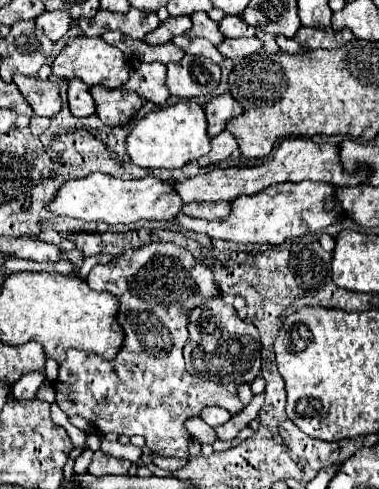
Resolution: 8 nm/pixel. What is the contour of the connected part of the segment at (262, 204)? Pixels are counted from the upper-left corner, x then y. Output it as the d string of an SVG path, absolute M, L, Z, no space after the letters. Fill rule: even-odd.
M302 181L300 183L280 183L278 187L268 187L266 191L260 191L258 195L250 197L238 197L230 203L230 213L224 219L192 219L184 213L176 215L174 221L180 223L186 231L202 233L212 239L222 239L222 241L234 241L234 243L244 243L244 245L256 245L256 243L270 243L270 245L280 245L286 239L308 235L322 231L324 227L332 225L338 221L338 211L322 211L322 199L326 195L334 195L334 187L328 183L318 183L313 181Z

